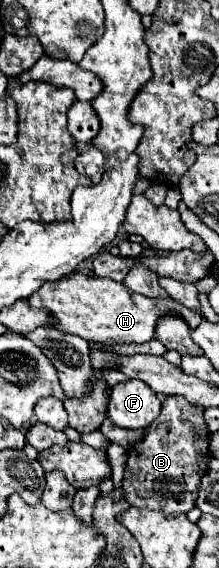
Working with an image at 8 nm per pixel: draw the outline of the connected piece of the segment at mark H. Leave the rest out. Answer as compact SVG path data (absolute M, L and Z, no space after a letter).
M81 273L59 279L55 283L45 283L39 291L35 291L35 295L31 295L29 305L37 309L49 309L57 319L57 327L61 327L65 333L73 333L87 341L103 345L151 341L155 337L155 323L159 315L167 315L167 311L171 311L171 315L183 315L191 329L195 329L203 321L203 315L199 311L191 311L169 297L149 299L133 291L129 293L123 283L117 283L113 279L99 279Z

